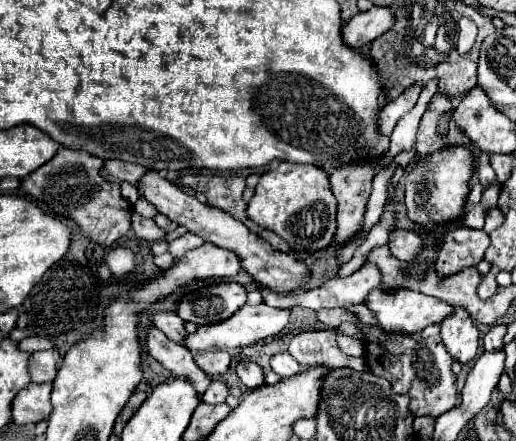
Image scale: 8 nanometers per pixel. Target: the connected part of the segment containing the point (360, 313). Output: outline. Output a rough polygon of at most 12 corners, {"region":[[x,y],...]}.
{"region":[[365,305],[349,307],[365,325],[377,325],[377,319]]}

